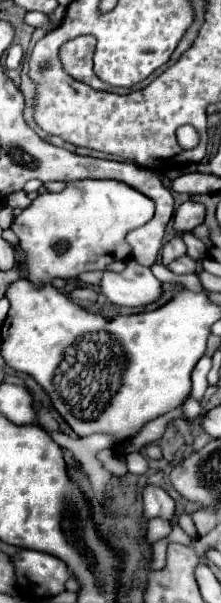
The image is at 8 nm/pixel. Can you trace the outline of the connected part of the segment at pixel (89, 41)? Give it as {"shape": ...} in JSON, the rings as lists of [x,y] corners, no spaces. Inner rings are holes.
{"shape":[[[82,35],[62,44],[60,62],[64,72],[68,72],[74,80],[84,82],[96,90],[110,90],[110,84],[102,82],[92,72],[92,54],[94,54],[96,43],[96,38],[92,35]]]}

